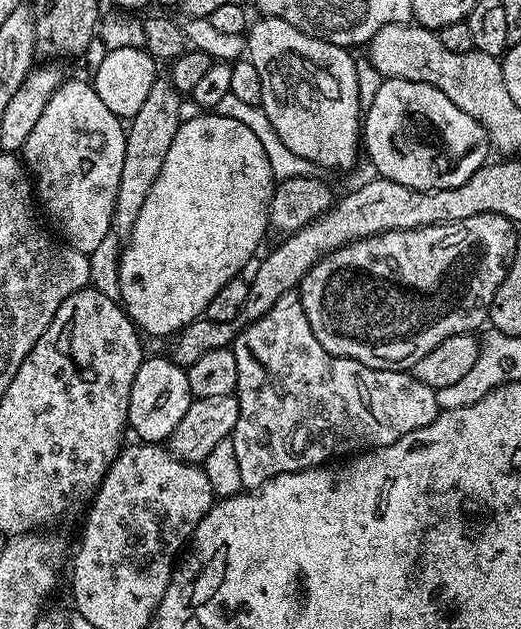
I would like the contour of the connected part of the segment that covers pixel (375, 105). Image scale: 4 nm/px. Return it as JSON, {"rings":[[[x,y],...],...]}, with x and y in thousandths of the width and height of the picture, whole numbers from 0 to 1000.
{"rings":[[[739,126],[727,135],[727,148],[720,148],[720,161],[712,161],[697,183],[697,240],[708,245],[706,258],[716,261],[726,280],[766,288],[789,300],[833,304],[889,294],[896,281],[933,264],[942,229],[927,199],[912,186],[896,186],[873,161],[858,161],[843,141],[804,129]]]}

